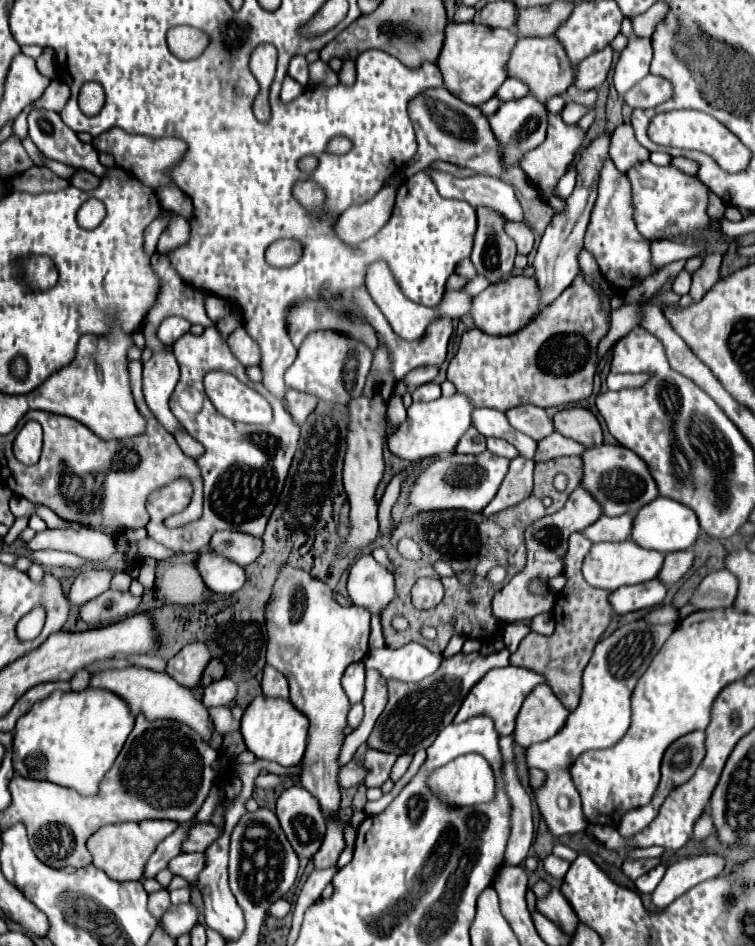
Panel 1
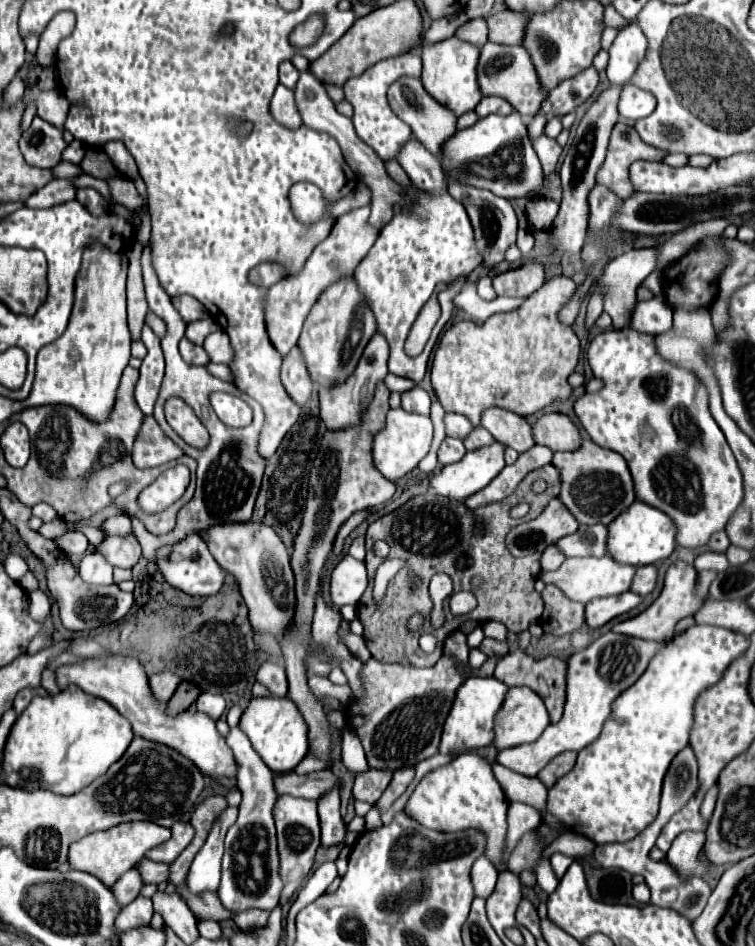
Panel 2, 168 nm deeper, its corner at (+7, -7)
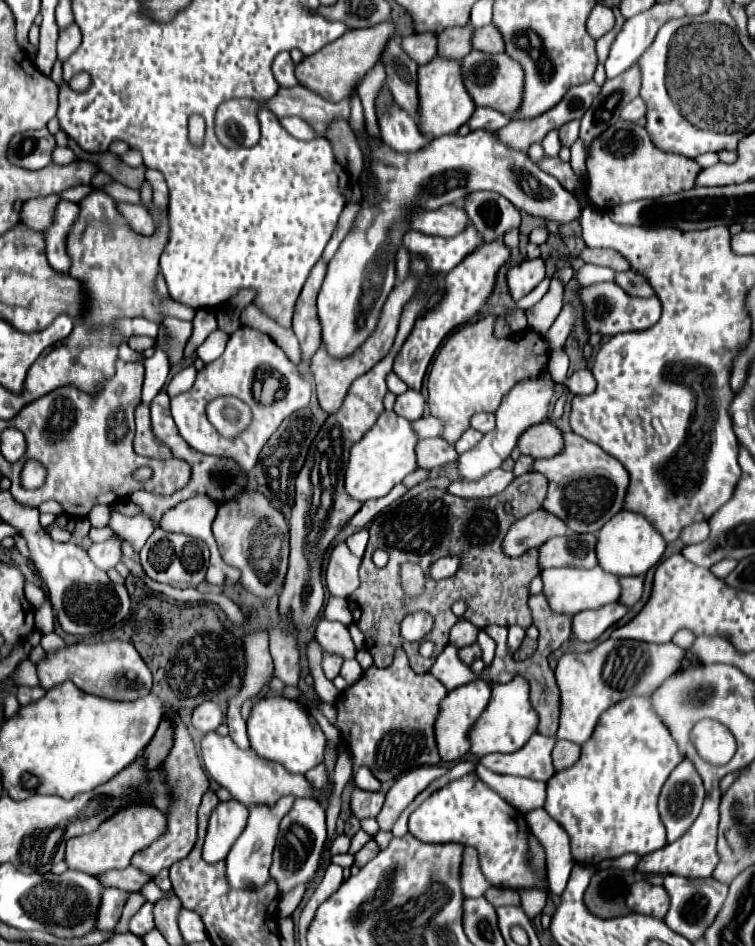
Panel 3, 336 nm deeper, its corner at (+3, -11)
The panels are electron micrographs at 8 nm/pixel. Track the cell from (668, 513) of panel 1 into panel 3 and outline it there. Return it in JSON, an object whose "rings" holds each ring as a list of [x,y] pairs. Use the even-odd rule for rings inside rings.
{"rings":[[[633,511],[617,513],[605,527],[597,533],[597,559],[605,571],[615,575],[645,575],[651,567],[655,567],[665,553],[665,539],[663,535],[641,515]]]}

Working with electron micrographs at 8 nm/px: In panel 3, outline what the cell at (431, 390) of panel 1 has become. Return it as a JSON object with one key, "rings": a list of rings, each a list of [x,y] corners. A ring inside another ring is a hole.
{"rings":[[[409,389],[407,393],[399,395],[395,401],[395,413],[409,419],[409,421],[421,419],[423,411],[425,411],[425,397],[419,391]]]}

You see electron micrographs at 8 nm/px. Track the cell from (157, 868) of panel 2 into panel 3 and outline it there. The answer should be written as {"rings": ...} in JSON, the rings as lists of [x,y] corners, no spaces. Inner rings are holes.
{"rings":[[[129,865],[127,869],[121,871],[109,871],[109,875],[101,875],[101,881],[105,887],[121,887],[123,891],[141,891],[145,883],[149,883],[153,877],[145,875],[141,869]]]}

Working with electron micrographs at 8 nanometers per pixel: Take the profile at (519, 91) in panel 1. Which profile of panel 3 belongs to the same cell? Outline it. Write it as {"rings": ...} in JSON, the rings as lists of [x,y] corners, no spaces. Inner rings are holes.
{"rings":[[[477,107],[477,111],[473,113],[473,119],[469,121],[471,129],[487,129],[487,131],[499,131],[501,127],[505,127],[505,123],[509,123],[509,115],[491,109],[491,107]]]}

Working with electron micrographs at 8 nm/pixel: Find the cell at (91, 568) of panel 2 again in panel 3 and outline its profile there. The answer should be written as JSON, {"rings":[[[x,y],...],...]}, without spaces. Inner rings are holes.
{"rings":[[[115,535],[113,539],[109,541],[103,541],[103,543],[97,543],[97,545],[91,545],[89,547],[89,557],[91,561],[101,569],[101,571],[109,571],[111,567],[115,567],[121,559],[121,539]]]}

